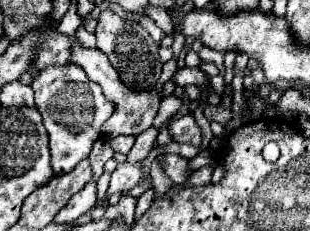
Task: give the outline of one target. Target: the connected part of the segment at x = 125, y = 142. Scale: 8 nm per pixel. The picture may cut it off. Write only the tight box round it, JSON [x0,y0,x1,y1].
[109,137,135,153]

